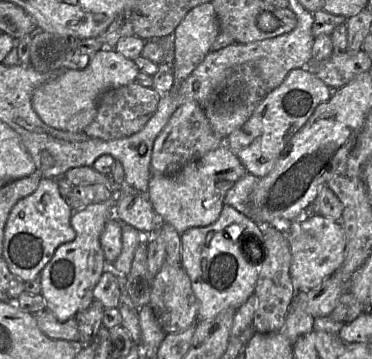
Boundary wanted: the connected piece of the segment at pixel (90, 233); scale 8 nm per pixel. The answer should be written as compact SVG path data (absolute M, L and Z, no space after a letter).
M116 195L105 202L91 204L81 210L75 210L71 216L71 226L76 232L72 242L61 244L50 261L40 273L41 295L46 302L46 309L60 322L65 322L86 309L94 300L93 289L105 269L104 252L100 236L108 219L115 217L115 206L119 197Z

